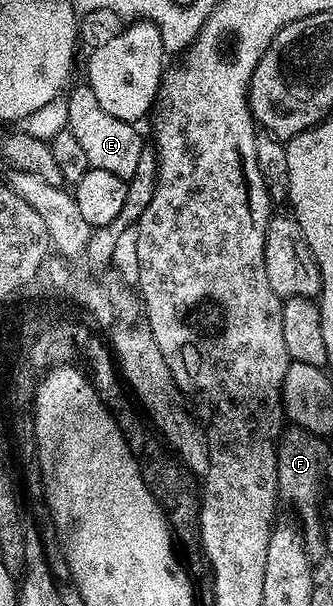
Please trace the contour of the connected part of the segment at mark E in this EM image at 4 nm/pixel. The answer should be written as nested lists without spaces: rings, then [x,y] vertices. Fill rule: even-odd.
[[[87,85],[74,87],[66,95],[68,100],[68,130],[72,131],[74,137],[82,144],[82,150],[86,152],[86,161],[89,167],[106,169],[106,173],[114,173],[114,177],[125,181],[134,177],[134,168],[138,165],[138,157],[142,157],[142,149],[146,145],[145,140],[140,140],[139,133],[135,131],[137,128],[133,124],[114,117],[114,113],[106,113],[106,109],[102,109],[102,104],[98,102],[98,97],[94,97],[94,89],[90,89]]]

